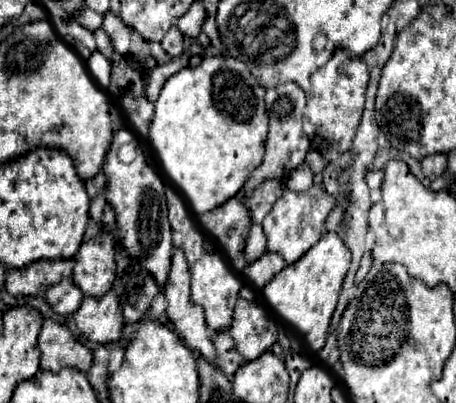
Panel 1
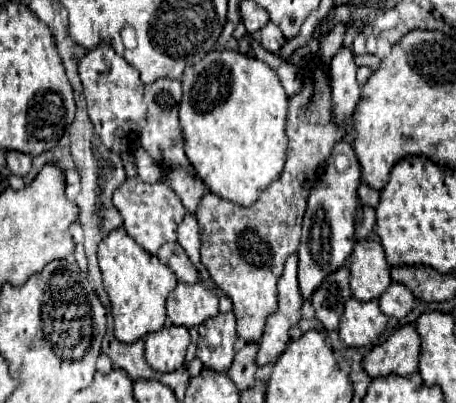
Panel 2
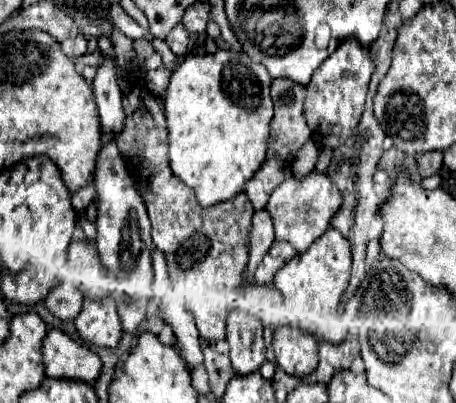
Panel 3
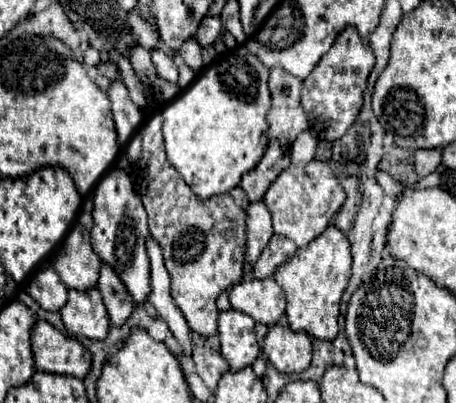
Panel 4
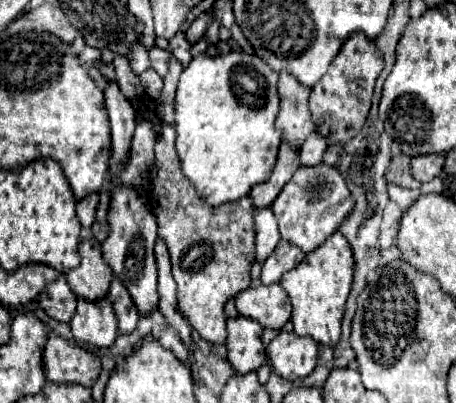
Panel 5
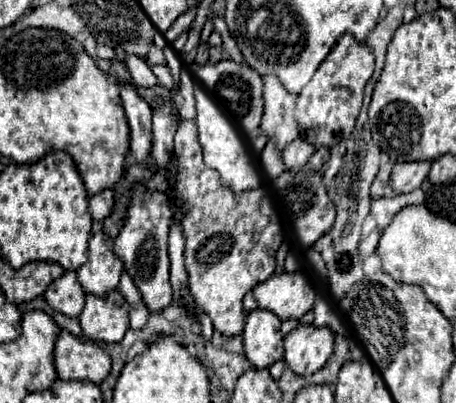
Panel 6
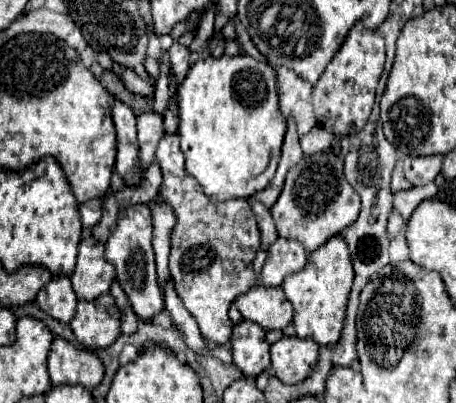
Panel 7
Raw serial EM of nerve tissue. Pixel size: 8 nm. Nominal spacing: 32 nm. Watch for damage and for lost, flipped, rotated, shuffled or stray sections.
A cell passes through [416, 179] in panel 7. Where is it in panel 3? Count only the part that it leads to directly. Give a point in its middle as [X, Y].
[428, 164]

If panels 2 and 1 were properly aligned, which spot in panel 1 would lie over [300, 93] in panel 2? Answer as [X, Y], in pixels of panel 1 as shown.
[141, 103]

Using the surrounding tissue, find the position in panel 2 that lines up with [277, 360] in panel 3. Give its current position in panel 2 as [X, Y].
[183, 359]

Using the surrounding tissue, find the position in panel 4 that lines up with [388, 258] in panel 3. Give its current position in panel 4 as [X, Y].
[390, 256]

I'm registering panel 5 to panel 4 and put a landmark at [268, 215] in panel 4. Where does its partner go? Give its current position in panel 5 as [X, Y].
[275, 222]

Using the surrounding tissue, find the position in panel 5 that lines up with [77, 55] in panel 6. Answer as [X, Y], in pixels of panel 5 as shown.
[68, 60]

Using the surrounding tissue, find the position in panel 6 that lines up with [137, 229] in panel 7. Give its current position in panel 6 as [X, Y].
[151, 221]

